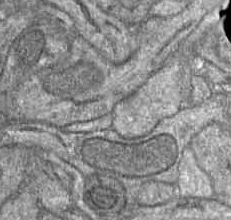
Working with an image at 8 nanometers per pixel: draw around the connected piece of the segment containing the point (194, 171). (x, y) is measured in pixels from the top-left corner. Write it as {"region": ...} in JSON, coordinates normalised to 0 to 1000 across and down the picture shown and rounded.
{"region":[[[797,673],[771,755],[775,800],[758,836],[766,891],[788,900],[922,905],[926,859],[909,800],[866,764],[835,677]]]}

